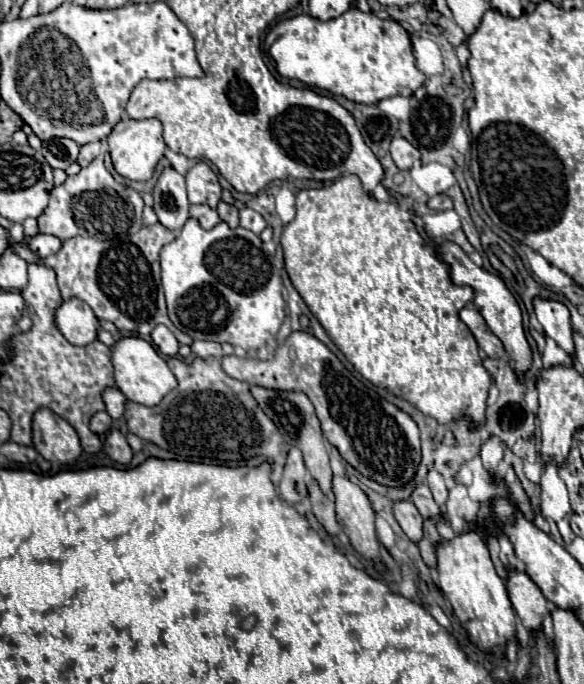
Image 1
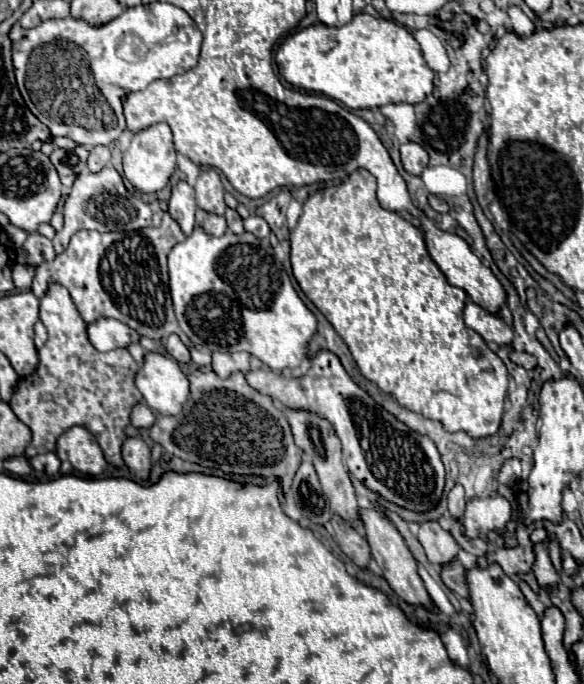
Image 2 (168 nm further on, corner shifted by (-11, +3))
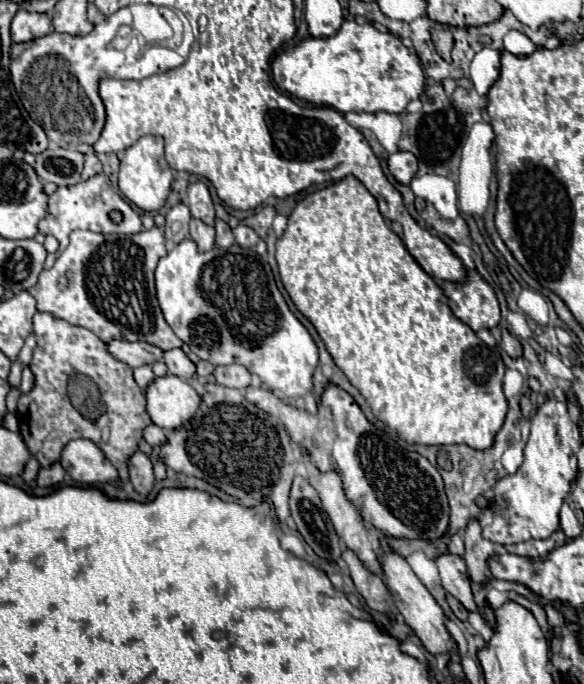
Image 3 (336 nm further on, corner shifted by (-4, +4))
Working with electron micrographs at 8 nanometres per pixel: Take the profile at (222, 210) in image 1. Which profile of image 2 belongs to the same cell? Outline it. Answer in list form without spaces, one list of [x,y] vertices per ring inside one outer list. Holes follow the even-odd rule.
[[[229,208],[229,210],[225,212],[225,218],[227,218],[227,226],[229,226],[231,232],[235,232],[235,234],[243,234],[243,232],[245,232],[245,228],[243,228],[243,218],[237,214],[237,210]]]

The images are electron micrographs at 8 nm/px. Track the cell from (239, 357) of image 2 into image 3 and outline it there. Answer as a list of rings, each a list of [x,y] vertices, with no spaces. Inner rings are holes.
[[[226,365],[226,367],[216,367],[214,379],[218,385],[232,387],[232,389],[246,389],[252,383],[252,375],[248,369],[242,365]]]

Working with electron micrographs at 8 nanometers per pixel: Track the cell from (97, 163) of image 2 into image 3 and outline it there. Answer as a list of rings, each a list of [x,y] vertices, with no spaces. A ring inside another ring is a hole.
[[[88,153],[88,155],[86,155],[86,165],[84,165],[82,179],[90,179],[92,175],[98,175],[98,173],[102,173],[102,163],[100,163],[100,159],[96,157],[96,153]]]

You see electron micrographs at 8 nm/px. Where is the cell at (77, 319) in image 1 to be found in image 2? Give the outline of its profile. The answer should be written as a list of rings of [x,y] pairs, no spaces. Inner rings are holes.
[[[97,318],[93,324],[87,324],[87,336],[99,352],[125,348],[127,344],[139,340],[139,334],[135,330],[113,318]]]

